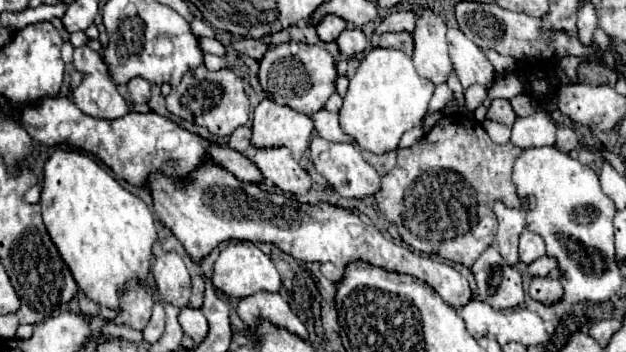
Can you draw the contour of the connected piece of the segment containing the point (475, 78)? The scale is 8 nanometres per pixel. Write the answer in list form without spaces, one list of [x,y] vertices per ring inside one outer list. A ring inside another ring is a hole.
[[[448,30],[448,44],[454,70],[462,86],[468,88],[472,84],[480,84],[490,90],[496,82],[496,72],[486,54],[474,42],[470,42],[462,30]]]

